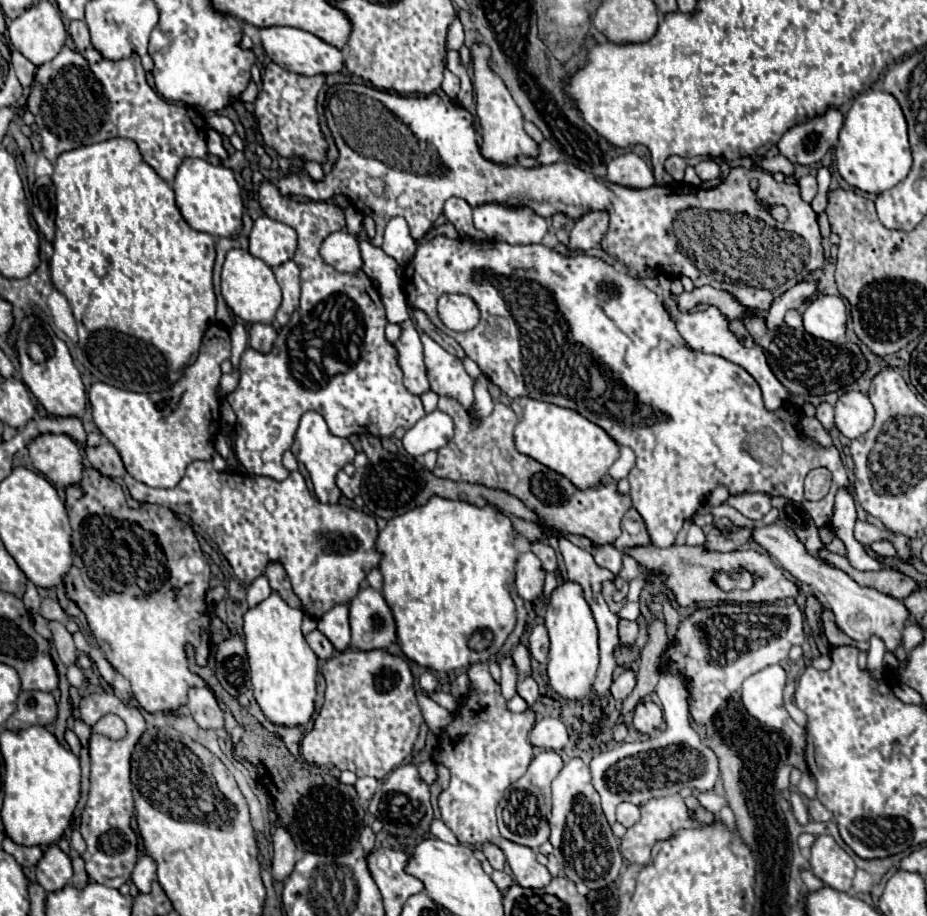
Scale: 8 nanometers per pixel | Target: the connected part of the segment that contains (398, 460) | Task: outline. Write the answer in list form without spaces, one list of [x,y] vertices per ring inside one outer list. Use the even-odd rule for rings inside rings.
[[[366,434],[366,436],[360,436],[360,440],[362,440],[362,450],[368,456],[368,464],[366,464],[366,470],[362,476],[362,500],[374,516],[390,520],[398,514],[404,514],[416,506],[426,504],[428,498],[432,498],[432,496],[442,496],[442,498],[452,498],[452,500],[468,500],[476,506],[490,504],[490,506],[498,508],[502,514],[506,514],[512,520],[514,530],[520,532],[522,536],[526,536],[530,542],[544,538],[544,530],[538,524],[538,516],[534,512],[530,512],[516,496],[510,496],[504,490],[486,488],[482,484],[452,482],[452,480],[438,478],[430,470],[426,470],[416,458],[412,458],[408,454],[402,456],[402,454],[386,452],[376,436]]]

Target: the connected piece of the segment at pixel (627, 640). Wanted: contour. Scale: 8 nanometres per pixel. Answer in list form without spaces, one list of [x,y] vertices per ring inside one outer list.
[[[620,620],[620,626],[618,626],[620,646],[630,648],[636,642],[636,636],[638,636],[638,624],[630,622],[630,620]]]

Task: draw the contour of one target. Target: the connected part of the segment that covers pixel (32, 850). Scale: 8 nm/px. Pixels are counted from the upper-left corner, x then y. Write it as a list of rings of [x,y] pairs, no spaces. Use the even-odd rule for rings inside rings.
[[[4,838],[2,848],[4,848],[4,852],[12,854],[20,866],[26,866],[26,868],[36,866],[36,862],[42,858],[42,848],[38,848],[38,846],[18,846],[10,838]]]

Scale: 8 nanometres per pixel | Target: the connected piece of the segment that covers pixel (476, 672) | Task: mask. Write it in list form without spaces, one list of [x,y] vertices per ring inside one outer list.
[[[472,664],[468,676],[472,682],[472,692],[462,702],[462,708],[454,714],[454,722],[440,734],[440,746],[436,750],[436,762],[446,764],[452,772],[448,790],[444,790],[438,798],[442,822],[452,830],[460,844],[498,844],[506,854],[516,882],[522,888],[544,888],[550,884],[552,876],[546,866],[536,862],[534,850],[504,840],[496,826],[496,806],[504,790],[526,772],[534,756],[528,732],[534,726],[536,714],[532,710],[522,714],[506,710],[506,700],[500,694],[500,686],[490,676],[488,664]]]

